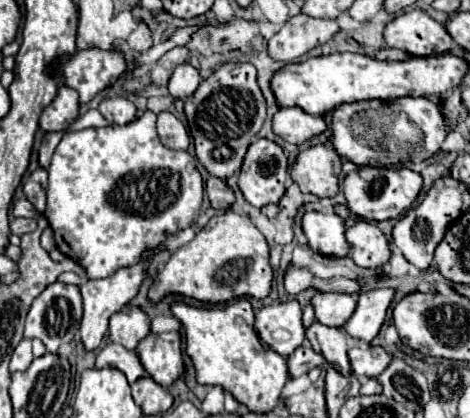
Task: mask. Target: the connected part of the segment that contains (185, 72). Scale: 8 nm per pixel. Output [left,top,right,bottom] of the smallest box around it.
[168,63,202,99]

